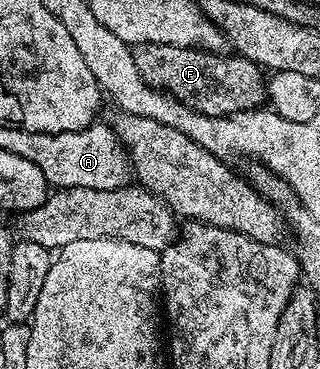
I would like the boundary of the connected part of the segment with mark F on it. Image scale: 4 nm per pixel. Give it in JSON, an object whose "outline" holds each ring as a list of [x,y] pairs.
{"outline":[[[147,43],[133,49],[135,67],[139,67],[139,75],[143,75],[143,79],[152,89],[168,93],[170,97],[174,97],[196,113],[212,117],[230,117],[232,113],[246,113],[249,109],[262,108],[267,101],[267,77],[261,66],[240,55],[229,56],[225,53],[208,53],[205,49],[167,47],[163,43]]]}

